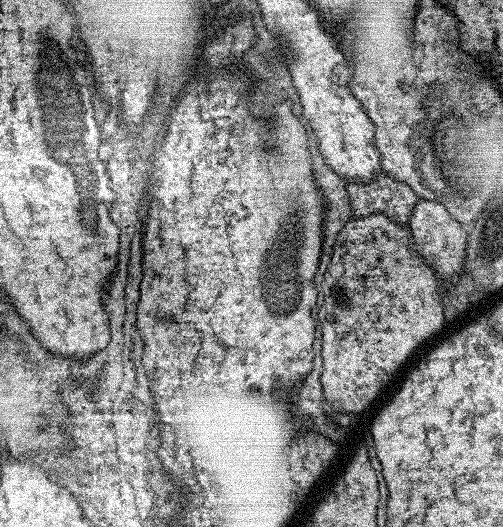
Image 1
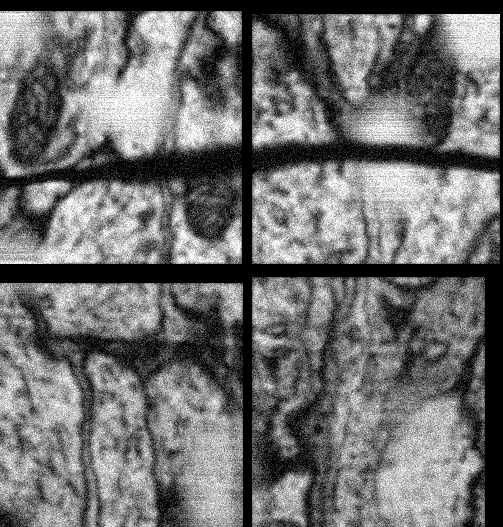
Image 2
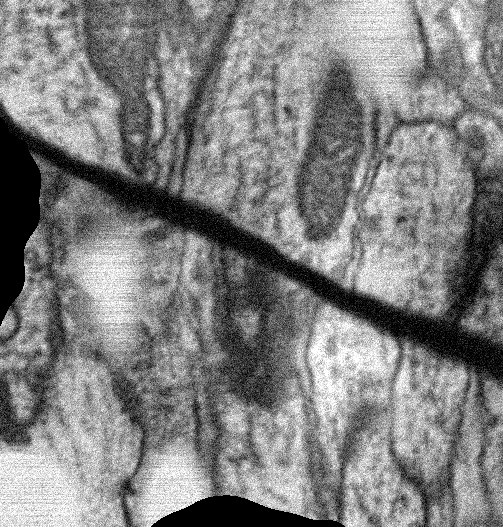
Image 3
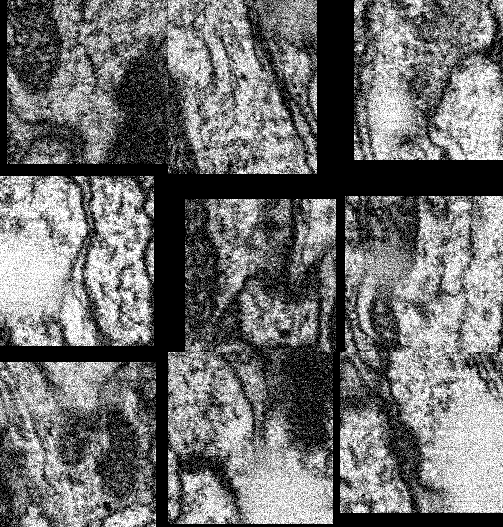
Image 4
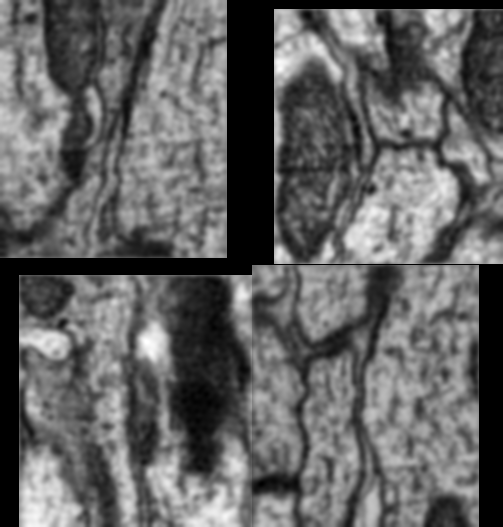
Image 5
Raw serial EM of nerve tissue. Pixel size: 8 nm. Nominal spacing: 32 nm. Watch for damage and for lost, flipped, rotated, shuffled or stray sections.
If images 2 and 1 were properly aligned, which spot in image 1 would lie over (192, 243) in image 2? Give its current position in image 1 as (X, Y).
(295, 322)

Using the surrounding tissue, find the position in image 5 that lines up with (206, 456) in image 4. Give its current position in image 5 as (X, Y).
(263, 481)

